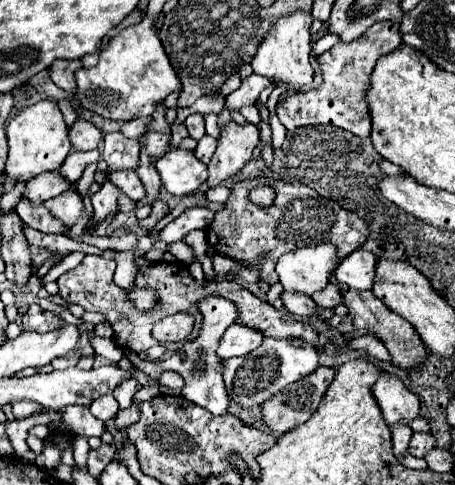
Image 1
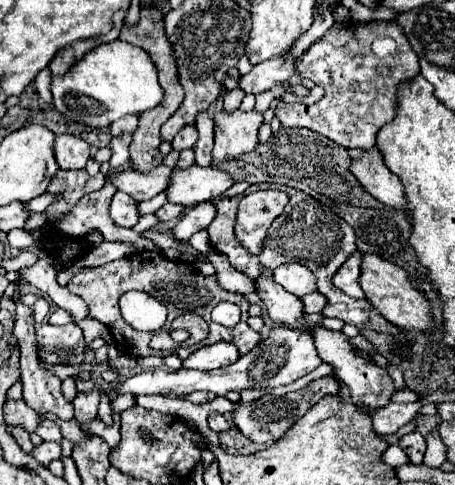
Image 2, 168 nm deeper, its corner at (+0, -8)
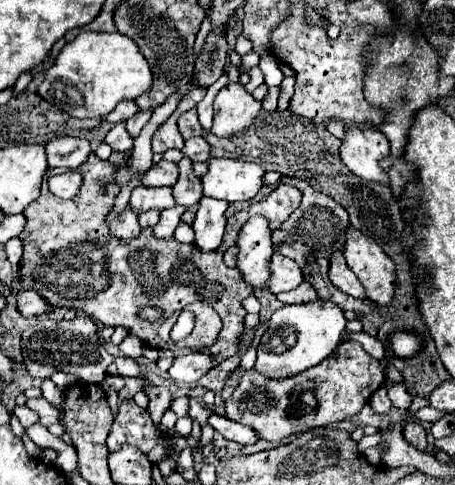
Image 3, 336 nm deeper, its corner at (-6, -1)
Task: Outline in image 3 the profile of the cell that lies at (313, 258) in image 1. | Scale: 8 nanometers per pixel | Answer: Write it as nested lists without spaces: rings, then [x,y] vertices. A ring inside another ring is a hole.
[[[275,251],[271,257],[271,281],[267,283],[267,289],[277,295],[281,291],[295,289],[301,283],[303,283],[303,273],[299,265]]]

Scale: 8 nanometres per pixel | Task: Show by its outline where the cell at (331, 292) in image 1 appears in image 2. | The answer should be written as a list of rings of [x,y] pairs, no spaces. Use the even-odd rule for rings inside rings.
[[[311,292],[311,294],[303,296],[301,300],[303,300],[307,314],[319,314],[325,308],[325,296],[321,296],[319,292]]]

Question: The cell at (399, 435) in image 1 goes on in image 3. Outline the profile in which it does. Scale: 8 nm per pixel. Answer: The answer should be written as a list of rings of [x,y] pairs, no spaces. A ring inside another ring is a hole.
[[[379,387],[379,389],[373,393],[373,397],[371,397],[369,405],[371,405],[371,409],[373,409],[375,413],[379,413],[379,415],[389,413],[389,411],[393,409],[391,399],[387,397],[387,389],[385,389],[385,387]]]

